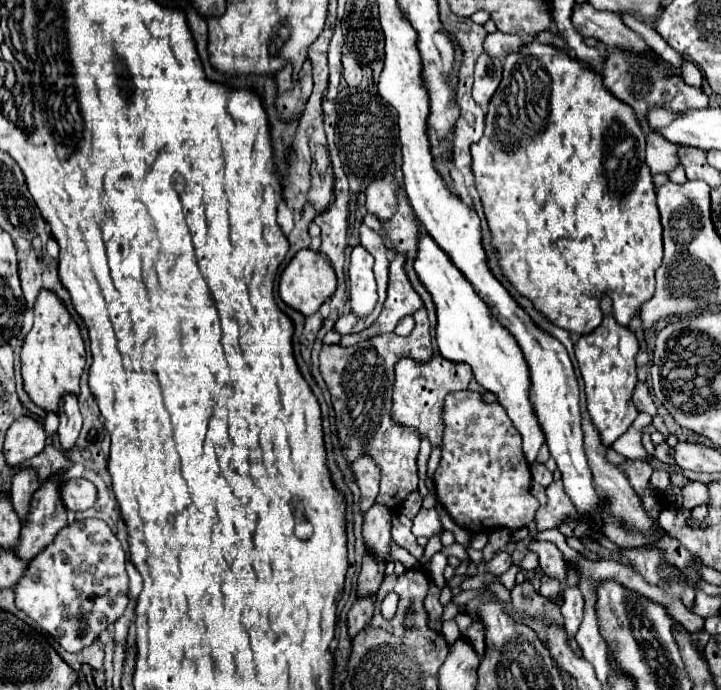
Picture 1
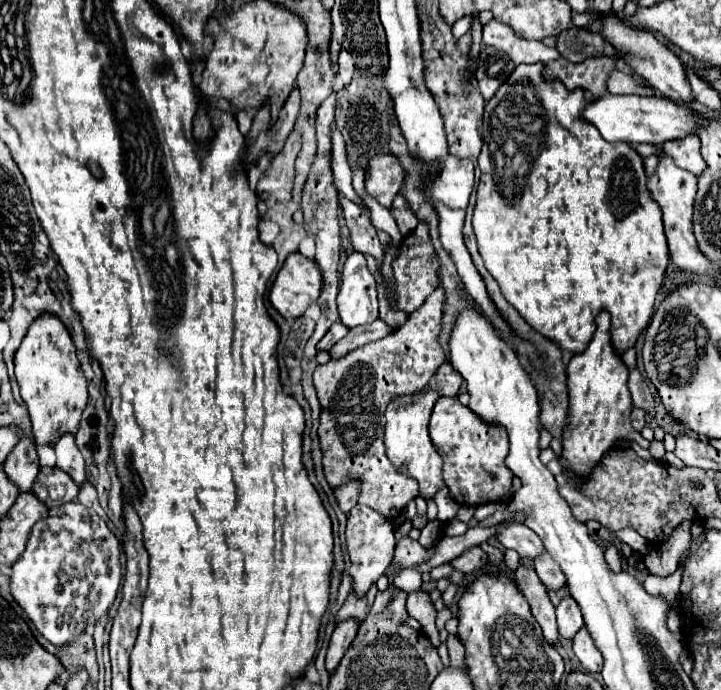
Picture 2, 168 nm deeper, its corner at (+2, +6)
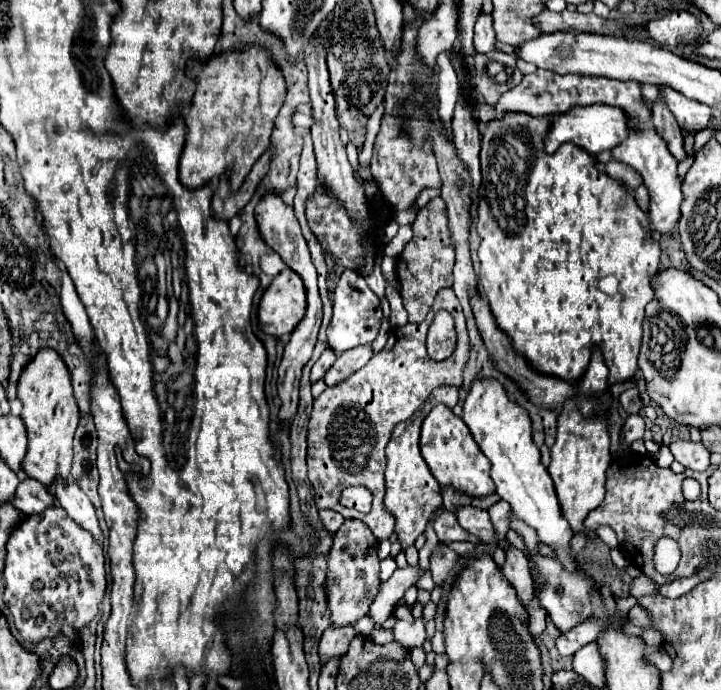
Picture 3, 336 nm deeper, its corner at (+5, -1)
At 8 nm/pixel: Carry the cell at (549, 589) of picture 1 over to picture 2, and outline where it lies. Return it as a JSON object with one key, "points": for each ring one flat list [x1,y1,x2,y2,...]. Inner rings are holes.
{"points":[[541,554,539,558,535,558,535,572,547,586,547,590,559,590,565,586,565,576,559,564,555,564,555,560,549,554]]}

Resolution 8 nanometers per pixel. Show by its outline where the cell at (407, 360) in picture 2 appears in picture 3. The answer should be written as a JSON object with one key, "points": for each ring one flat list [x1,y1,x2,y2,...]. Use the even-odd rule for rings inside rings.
{"points":[[442,289,436,295,432,309,422,323,406,323,390,331,386,347,376,353,368,365,352,373,346,381,336,387,328,387,318,399,314,399,314,409,308,421,308,477,314,489,314,501,318,509,332,509,344,519,360,519,378,541,384,541,394,531,394,519,384,509,384,469,386,469,386,445,392,429,414,415,414,411,426,401,426,397,440,385,462,385,462,373,468,363,470,343,466,333,466,321,462,307,452,289],[446,309,458,329,458,345,452,357,444,361,434,361,426,353,426,333,434,315],[362,485,372,491,372,511,358,513,346,509,338,503,340,493,346,487]]}

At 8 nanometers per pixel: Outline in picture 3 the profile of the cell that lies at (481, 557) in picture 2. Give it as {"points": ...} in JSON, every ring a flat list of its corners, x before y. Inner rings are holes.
{"points":[[436,545,432,555,430,555,430,573,432,573,432,579,436,585,440,585,448,573,456,567,456,559,458,555,448,549,448,547,442,547,442,545]]}

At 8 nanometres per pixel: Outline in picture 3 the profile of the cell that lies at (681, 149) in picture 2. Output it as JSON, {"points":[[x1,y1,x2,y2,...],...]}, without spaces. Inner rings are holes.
{"points":[[658,97,654,101,654,109,652,109,652,119,656,123,658,133,664,137,664,141,668,143,670,153,676,157,676,161,684,161,686,159,686,151,684,151,684,137,682,131,674,119,674,115,668,111,666,103]]}

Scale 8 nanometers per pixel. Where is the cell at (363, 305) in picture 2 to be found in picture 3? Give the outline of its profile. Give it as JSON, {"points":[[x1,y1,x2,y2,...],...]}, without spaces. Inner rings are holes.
{"points":[[344,271,340,275,340,281,332,293,332,321,326,329,326,337,328,337,328,347,340,355,352,347,358,345,370,345,382,325,382,309,380,309,380,299,372,293,372,289,368,287,368,283,364,281,364,277,356,271]]}

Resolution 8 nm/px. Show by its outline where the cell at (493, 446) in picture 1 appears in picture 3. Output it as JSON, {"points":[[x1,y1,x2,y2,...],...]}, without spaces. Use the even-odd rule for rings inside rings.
{"points":[[436,405,422,421,420,451,422,451,422,457,424,457,430,473,434,475,434,479,440,485,452,485,458,491,468,493,470,497,486,497,496,491,496,487,488,475,490,463,488,463,486,455,478,449,466,423,460,417,456,417,446,405]]}

